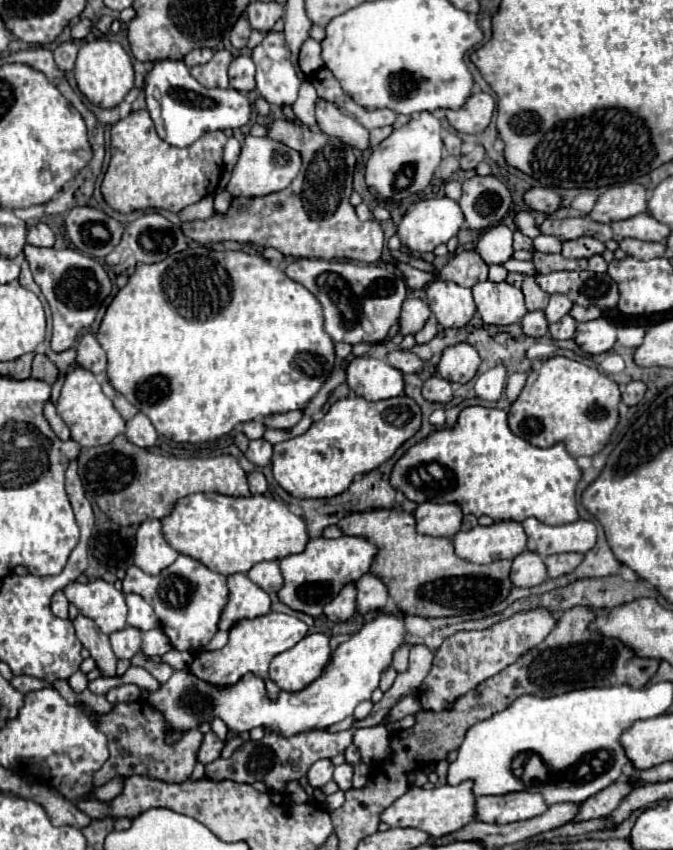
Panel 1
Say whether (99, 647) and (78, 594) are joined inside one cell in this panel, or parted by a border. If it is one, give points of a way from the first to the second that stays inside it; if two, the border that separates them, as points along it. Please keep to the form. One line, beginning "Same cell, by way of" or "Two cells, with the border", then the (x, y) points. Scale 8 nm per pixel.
Two cells, with the border (79, 614), (89, 617), (102, 633), (109, 636)

